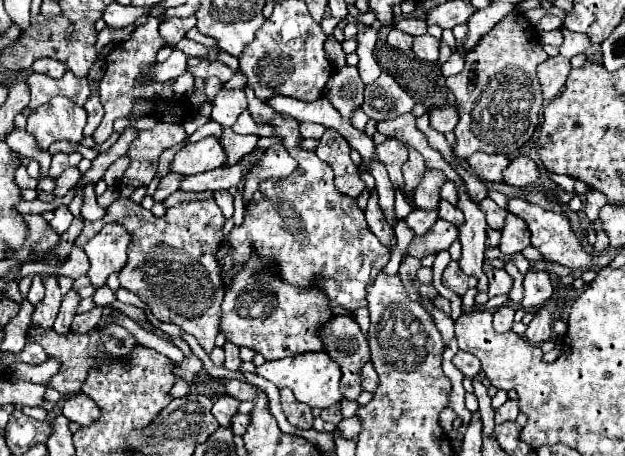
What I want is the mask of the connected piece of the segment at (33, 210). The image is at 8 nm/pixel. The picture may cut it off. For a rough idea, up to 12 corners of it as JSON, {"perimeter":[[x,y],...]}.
{"perimeter":[[74,191],[52,202],[21,201],[16,209],[22,214],[54,211],[62,203],[70,203]]}

